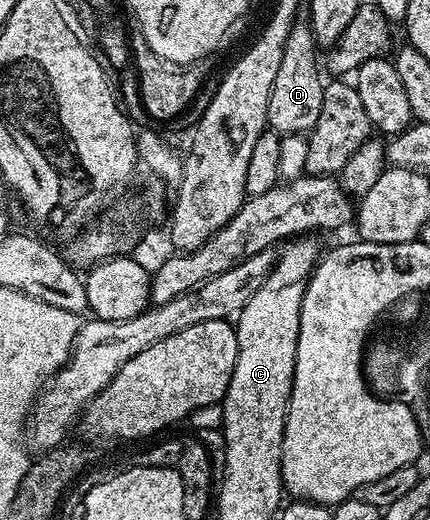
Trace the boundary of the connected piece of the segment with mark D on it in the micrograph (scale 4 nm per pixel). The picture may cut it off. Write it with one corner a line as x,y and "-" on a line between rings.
303,18
296,19
290,28
285,51
281,56
281,66
277,68
270,90
267,122
268,127
276,133
282,135
308,133
321,114
325,84
317,68
314,50
317,50
317,43
310,23

